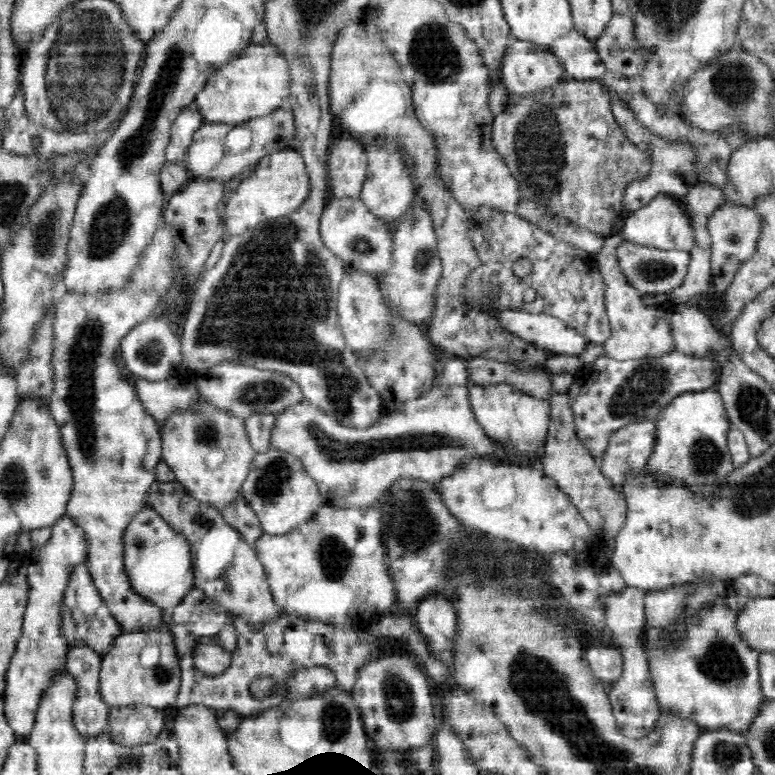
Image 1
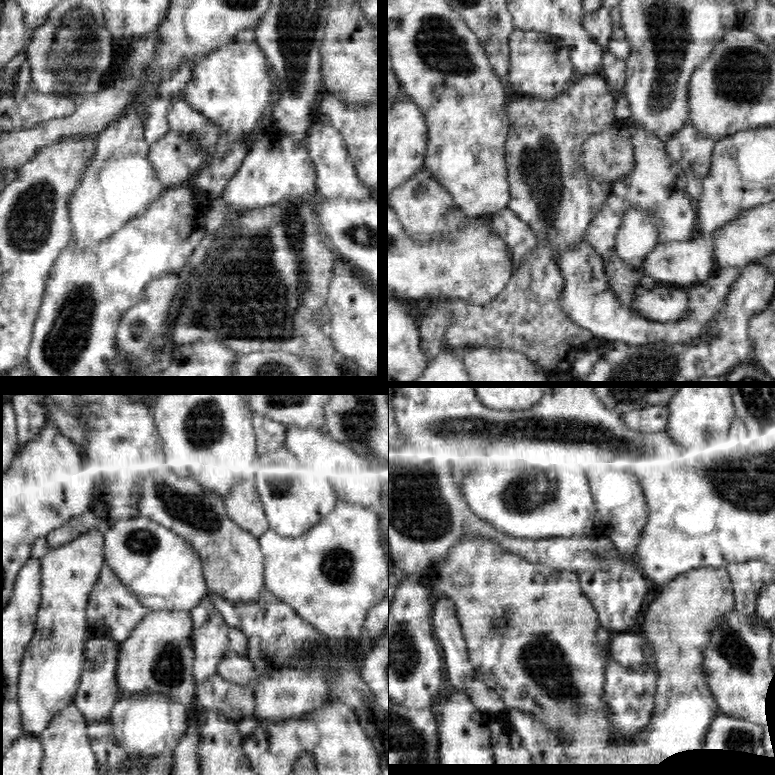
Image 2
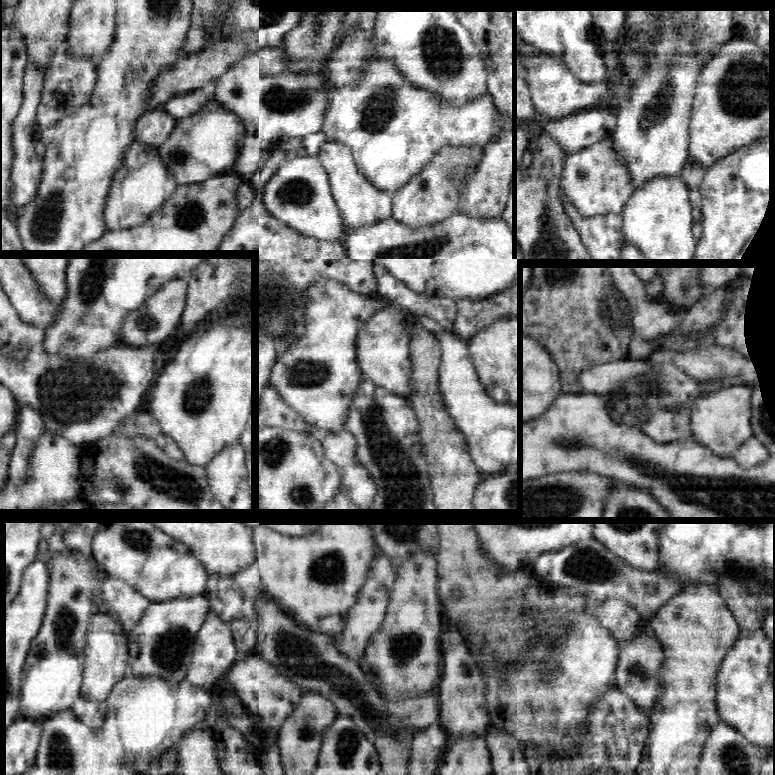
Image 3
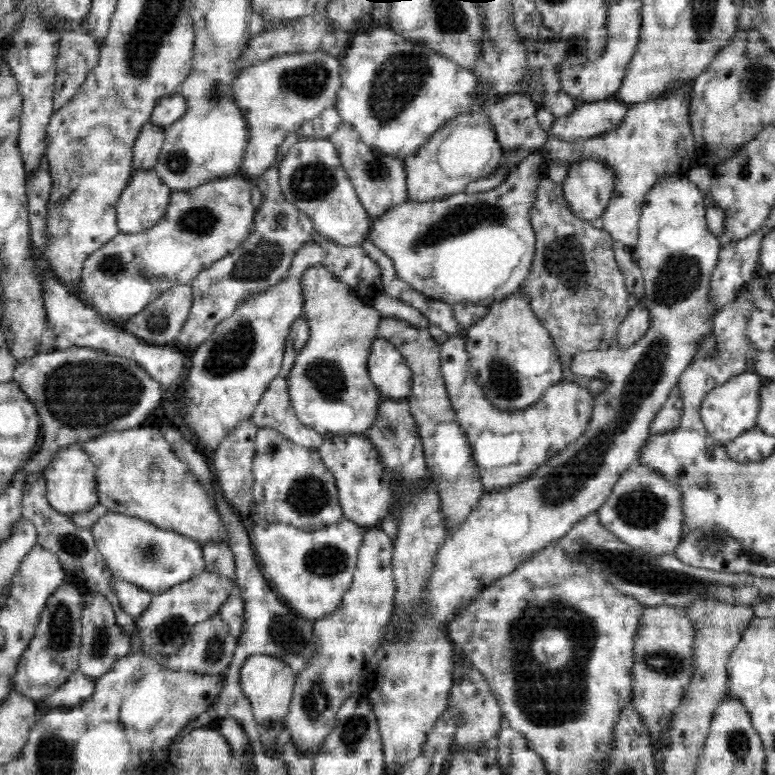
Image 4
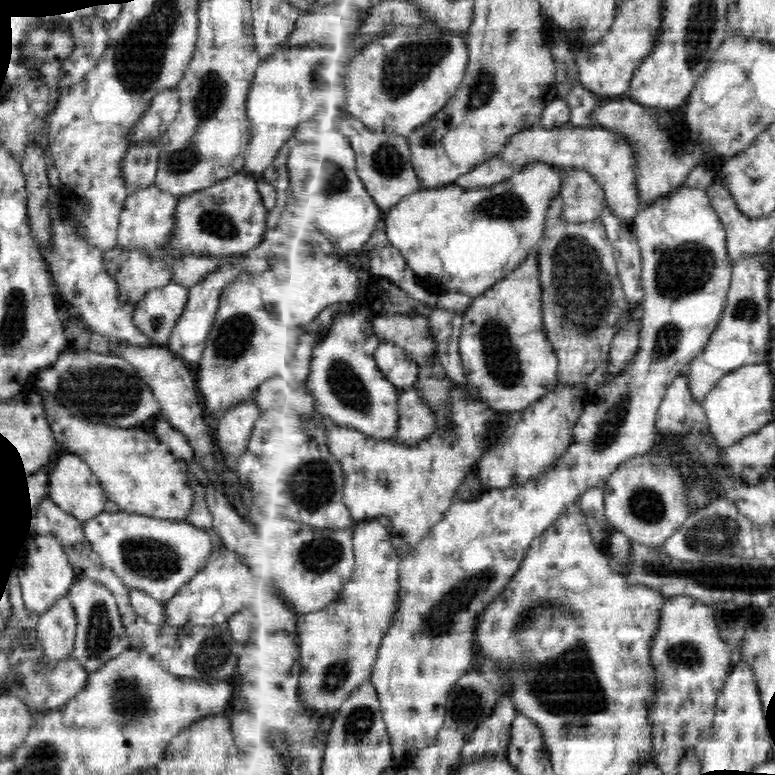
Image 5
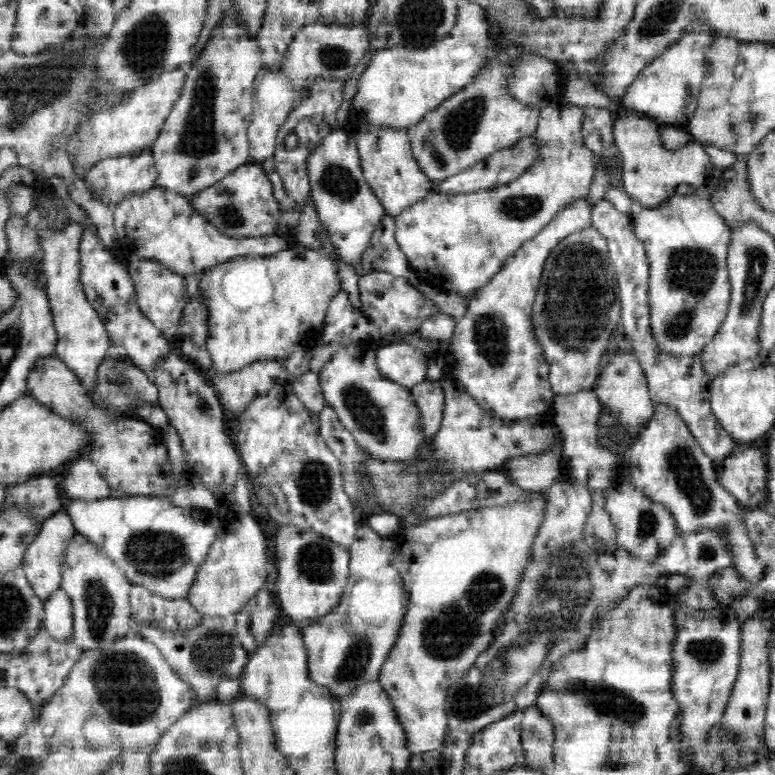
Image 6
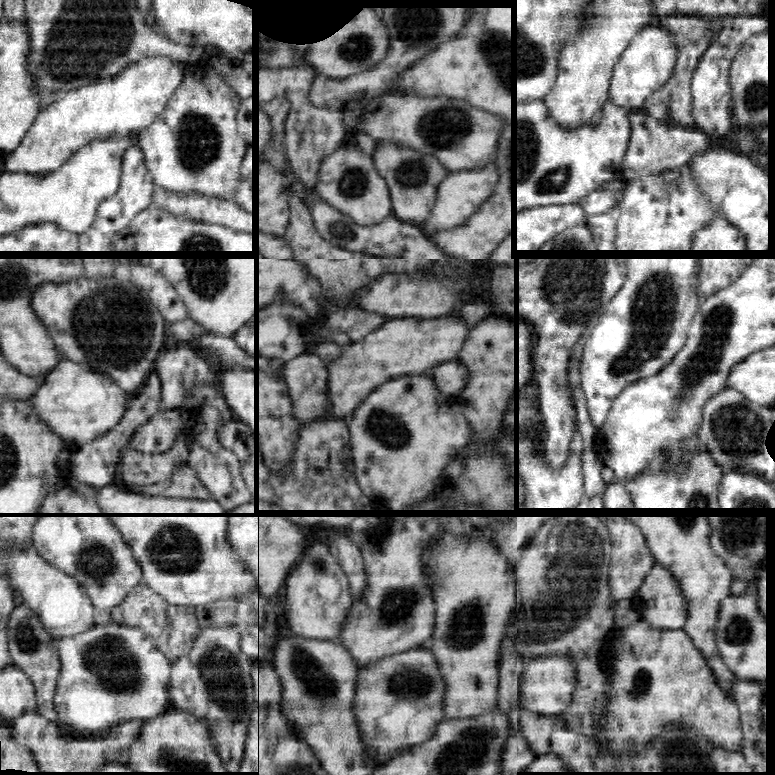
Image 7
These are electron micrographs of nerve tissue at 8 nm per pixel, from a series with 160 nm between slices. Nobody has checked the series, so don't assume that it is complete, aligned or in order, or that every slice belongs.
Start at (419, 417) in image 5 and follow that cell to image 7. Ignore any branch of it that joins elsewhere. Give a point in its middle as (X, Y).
(452, 376)

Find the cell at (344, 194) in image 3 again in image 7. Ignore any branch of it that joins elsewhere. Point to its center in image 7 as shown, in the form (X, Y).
(414, 177)

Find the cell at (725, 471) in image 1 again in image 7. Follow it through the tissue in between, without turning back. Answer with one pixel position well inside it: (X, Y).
(765, 378)

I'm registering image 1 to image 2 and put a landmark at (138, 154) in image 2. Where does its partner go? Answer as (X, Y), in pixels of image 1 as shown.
(153, 166)

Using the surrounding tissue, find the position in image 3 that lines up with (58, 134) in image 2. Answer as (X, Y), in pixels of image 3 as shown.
(75, 137)

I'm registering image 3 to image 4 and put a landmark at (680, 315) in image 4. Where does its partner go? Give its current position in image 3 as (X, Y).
(686, 325)

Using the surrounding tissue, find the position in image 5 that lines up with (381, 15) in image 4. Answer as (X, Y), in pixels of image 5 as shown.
(382, 10)

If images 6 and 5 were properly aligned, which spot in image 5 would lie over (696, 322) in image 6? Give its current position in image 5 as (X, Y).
(697, 317)

